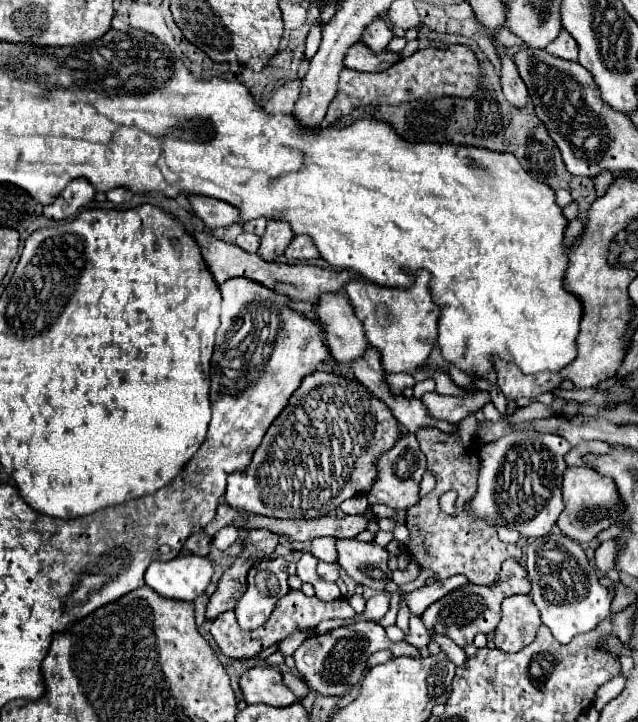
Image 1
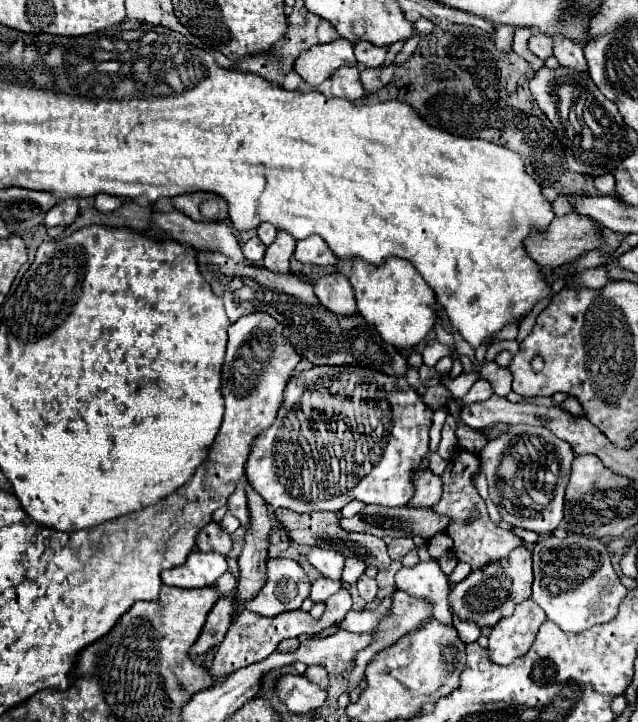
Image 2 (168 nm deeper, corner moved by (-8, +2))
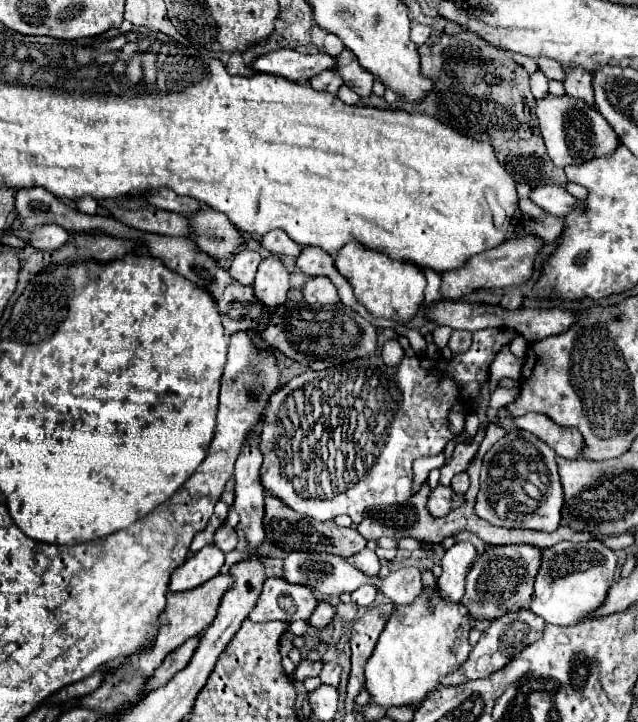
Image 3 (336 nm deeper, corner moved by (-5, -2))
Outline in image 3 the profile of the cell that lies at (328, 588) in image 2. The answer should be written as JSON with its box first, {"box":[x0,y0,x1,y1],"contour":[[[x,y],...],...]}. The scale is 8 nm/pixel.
{"box":[308,602,334,638],"contour":[[[320,602],[318,604],[318,608],[314,610],[314,614],[310,616],[310,620],[308,620],[308,624],[310,624],[310,628],[314,630],[314,636],[318,638],[318,634],[324,630],[324,628],[328,628],[330,624],[332,624],[332,620],[334,620],[334,608],[330,608],[330,604],[326,604],[326,602]]]}

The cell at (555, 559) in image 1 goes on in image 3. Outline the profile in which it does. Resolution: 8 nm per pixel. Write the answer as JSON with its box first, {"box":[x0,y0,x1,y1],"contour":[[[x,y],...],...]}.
{"box":[530,540,618,626],"contour":[[[600,540],[590,542],[560,542],[546,548],[542,554],[542,566],[536,576],[536,598],[530,606],[534,614],[544,618],[548,624],[572,626],[594,612],[606,598],[608,588],[614,580],[618,558]]]}

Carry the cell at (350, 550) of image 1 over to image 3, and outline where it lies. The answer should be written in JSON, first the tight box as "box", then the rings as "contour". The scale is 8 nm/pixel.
{"box":[264,492,366,558],"contour":[[[268,492],[264,506],[264,532],[266,532],[266,540],[272,546],[282,548],[284,552],[304,550],[304,552],[326,552],[326,554],[350,558],[358,554],[362,548],[366,548],[366,540],[354,528],[340,528],[334,522],[318,522],[312,518],[304,518],[302,514],[288,510],[288,506],[284,506],[278,498],[272,498],[272,494]]]}

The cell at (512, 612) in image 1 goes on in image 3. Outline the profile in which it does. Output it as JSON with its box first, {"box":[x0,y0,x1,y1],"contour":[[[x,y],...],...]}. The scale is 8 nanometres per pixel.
{"box":[440,610,546,686],"contour":[[[530,610],[510,612],[510,614],[506,614],[498,620],[492,620],[490,628],[482,632],[478,644],[474,646],[474,650],[468,656],[468,660],[464,662],[464,666],[460,666],[460,670],[454,670],[452,674],[448,674],[448,678],[444,678],[444,682],[440,682],[440,686],[456,686],[456,684],[462,684],[462,682],[468,682],[468,680],[486,678],[486,676],[494,674],[496,670],[504,668],[518,652],[522,652],[526,646],[536,642],[542,636],[544,626],[546,626],[546,622]]]}

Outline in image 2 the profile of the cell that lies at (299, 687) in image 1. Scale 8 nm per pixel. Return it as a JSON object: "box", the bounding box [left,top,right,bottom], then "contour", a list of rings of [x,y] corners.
{"box":[305,666,329,688],"contour":[[[309,666],[305,672],[305,678],[309,682],[315,682],[317,686],[323,686],[323,688],[327,688],[327,684],[329,684],[329,676],[323,666]]]}

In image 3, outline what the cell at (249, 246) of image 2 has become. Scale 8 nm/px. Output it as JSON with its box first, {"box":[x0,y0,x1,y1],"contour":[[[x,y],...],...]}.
{"box":[230,250,260,286],"contour":[[[240,250],[232,264],[230,264],[230,274],[236,282],[244,284],[244,286],[252,286],[254,282],[254,276],[256,276],[256,270],[258,270],[258,264],[260,264],[260,254],[258,252],[252,252],[252,250]]]}

